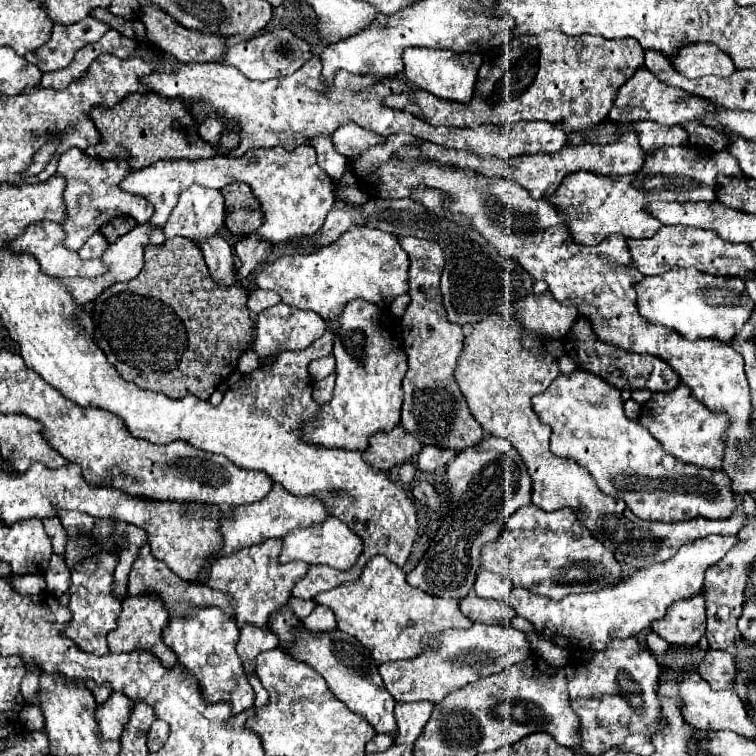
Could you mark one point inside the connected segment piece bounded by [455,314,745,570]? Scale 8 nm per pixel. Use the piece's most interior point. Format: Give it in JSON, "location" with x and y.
{"location":[498,376]}

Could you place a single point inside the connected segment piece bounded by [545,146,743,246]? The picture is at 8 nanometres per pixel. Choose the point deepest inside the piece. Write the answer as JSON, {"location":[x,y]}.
{"location":[595,206]}

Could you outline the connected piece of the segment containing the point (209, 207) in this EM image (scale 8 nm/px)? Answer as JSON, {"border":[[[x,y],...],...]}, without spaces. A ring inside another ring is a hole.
{"border":[[[193,184],[181,192],[177,206],[163,226],[163,234],[165,238],[183,236],[189,240],[201,240],[217,234],[223,226],[223,218],[225,210],[221,192]]]}

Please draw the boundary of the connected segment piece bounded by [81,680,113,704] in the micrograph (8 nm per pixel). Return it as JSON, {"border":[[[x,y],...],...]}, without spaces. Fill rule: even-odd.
{"border":[[[81,680],[81,684],[87,686],[87,688],[93,692],[97,704],[107,702],[107,698],[109,698],[111,692],[113,692],[113,688],[109,688],[109,684],[95,684],[95,682],[89,682],[89,680]]]}

